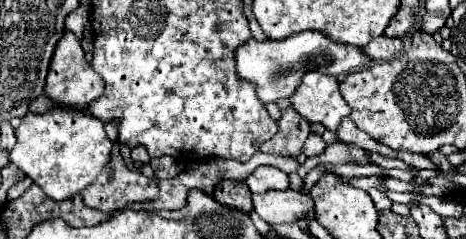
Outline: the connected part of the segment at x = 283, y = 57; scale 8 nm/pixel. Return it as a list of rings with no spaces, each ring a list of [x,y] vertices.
[[[304,31],[300,35],[292,35],[290,39],[280,39],[280,41],[250,39],[236,51],[238,77],[256,83],[256,93],[262,103],[290,97],[296,91],[296,87],[302,83],[304,73],[308,71],[320,71],[332,77],[346,77],[354,69],[360,69],[368,63],[370,57],[360,47],[338,43],[320,31]]]

